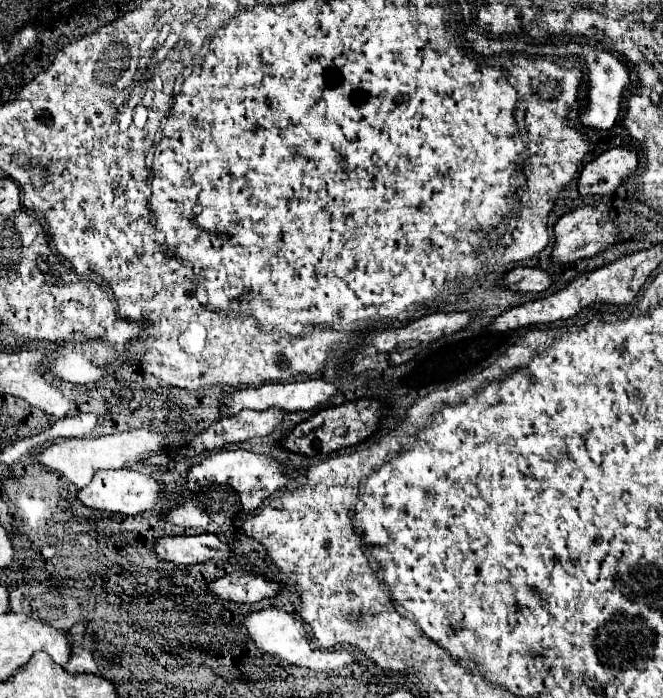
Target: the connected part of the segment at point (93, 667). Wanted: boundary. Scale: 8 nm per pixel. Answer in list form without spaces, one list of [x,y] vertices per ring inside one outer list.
[[[72,647],[70,651],[70,659],[68,663],[64,665],[66,671],[70,673],[98,673],[98,665],[96,661],[92,659],[92,655],[82,649],[82,647]]]

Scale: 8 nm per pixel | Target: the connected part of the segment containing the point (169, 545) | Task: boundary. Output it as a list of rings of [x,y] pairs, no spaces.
[[[168,535],[154,543],[154,553],[174,565],[204,563],[208,559],[230,559],[230,549],[216,535]]]

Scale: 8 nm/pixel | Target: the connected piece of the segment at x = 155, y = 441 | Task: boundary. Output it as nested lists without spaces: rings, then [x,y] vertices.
[[[136,429],[136,431],[122,431],[116,435],[106,435],[106,437],[96,437],[96,439],[68,439],[62,443],[54,443],[48,449],[40,451],[36,459],[40,465],[50,467],[58,473],[62,473],[68,481],[84,487],[90,483],[94,471],[98,469],[122,469],[140,463],[144,457],[148,457],[152,451],[158,451],[162,443],[160,433],[152,433],[148,429]]]

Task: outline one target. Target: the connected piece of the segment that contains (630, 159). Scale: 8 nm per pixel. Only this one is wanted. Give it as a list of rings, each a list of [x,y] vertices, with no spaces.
[[[610,149],[590,161],[578,179],[580,195],[608,195],[636,171],[638,157],[628,149]]]

